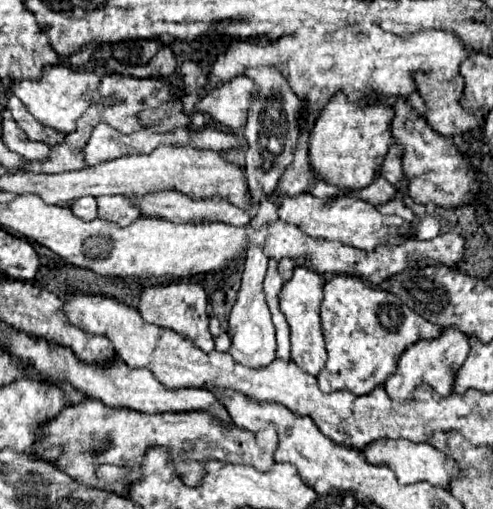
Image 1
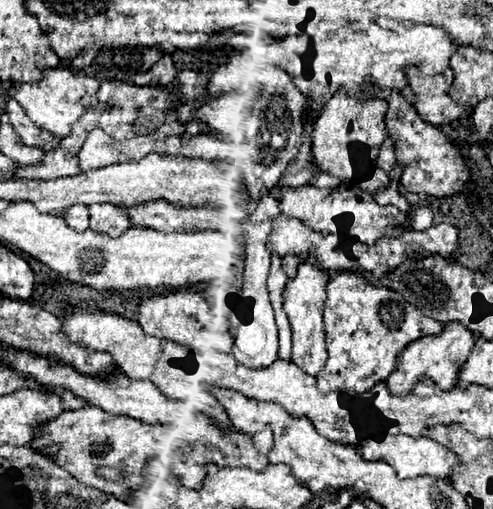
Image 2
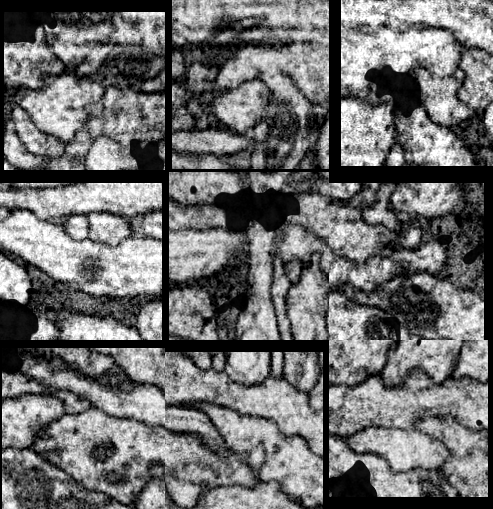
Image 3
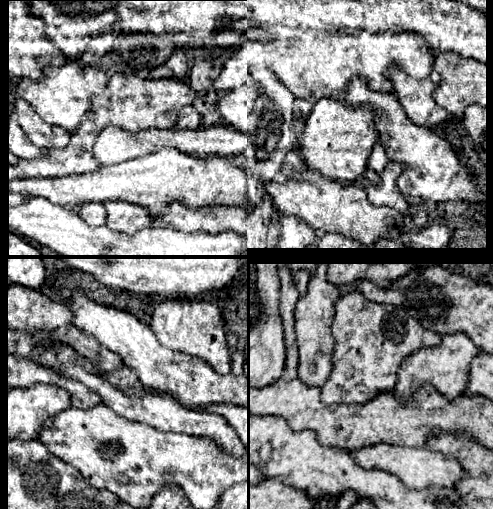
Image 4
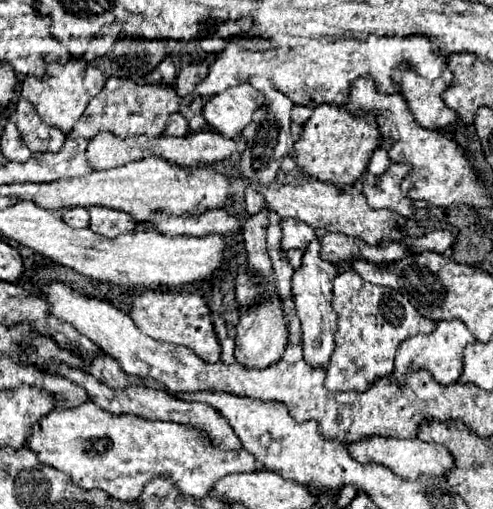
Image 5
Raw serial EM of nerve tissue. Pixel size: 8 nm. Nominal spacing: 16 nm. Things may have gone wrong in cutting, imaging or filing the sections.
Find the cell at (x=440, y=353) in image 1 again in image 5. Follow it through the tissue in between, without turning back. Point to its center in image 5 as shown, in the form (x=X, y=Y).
(x=441, y=354)

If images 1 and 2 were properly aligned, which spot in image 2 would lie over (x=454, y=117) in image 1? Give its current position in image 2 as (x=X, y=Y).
(x=443, y=108)

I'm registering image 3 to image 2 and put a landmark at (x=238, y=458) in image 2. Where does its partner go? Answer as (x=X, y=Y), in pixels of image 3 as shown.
(x=230, y=475)

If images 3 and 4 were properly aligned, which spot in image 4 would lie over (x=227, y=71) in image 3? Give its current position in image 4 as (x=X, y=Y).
(x=229, y=70)

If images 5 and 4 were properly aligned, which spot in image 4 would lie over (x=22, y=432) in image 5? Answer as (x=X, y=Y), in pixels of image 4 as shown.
(x=33, y=426)

